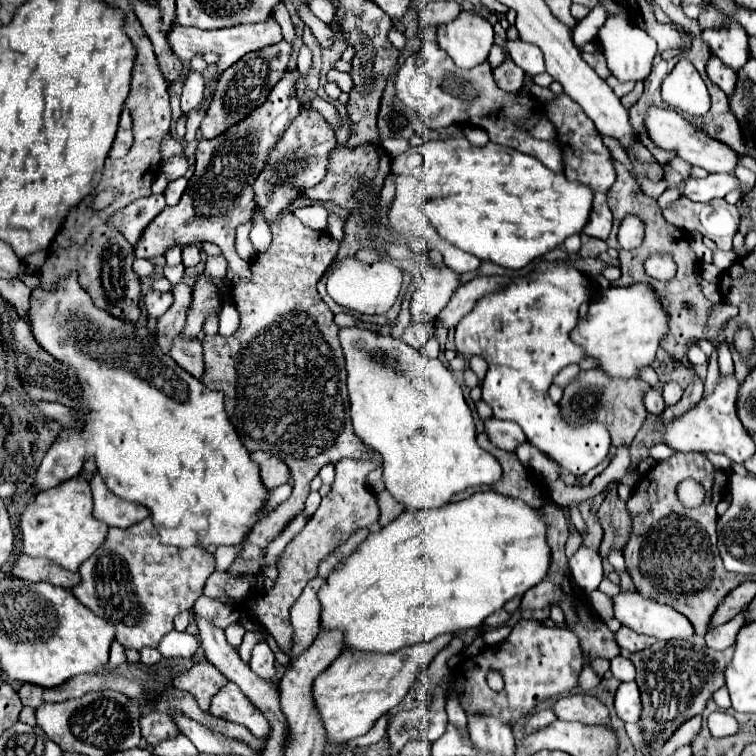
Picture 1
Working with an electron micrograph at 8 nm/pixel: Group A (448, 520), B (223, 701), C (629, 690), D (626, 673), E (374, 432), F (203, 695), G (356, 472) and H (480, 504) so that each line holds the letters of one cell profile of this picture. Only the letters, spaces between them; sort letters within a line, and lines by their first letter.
A H
B
C
D
E
F
G

